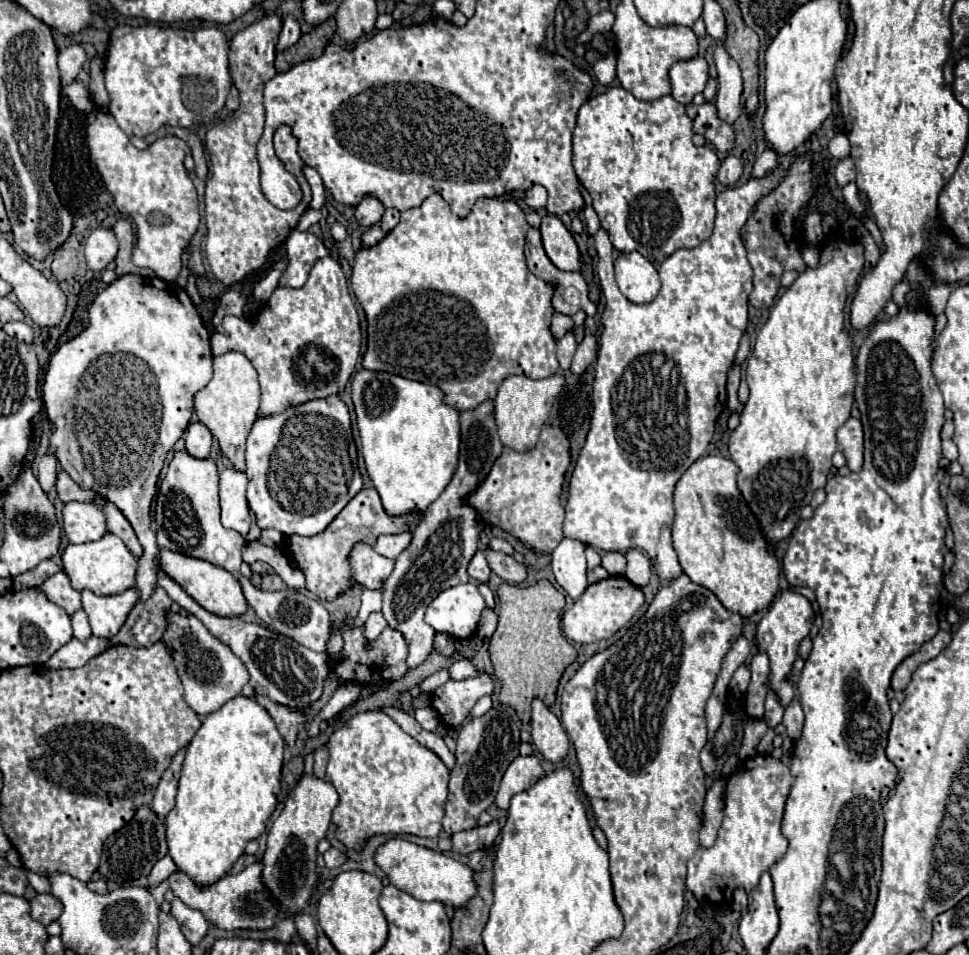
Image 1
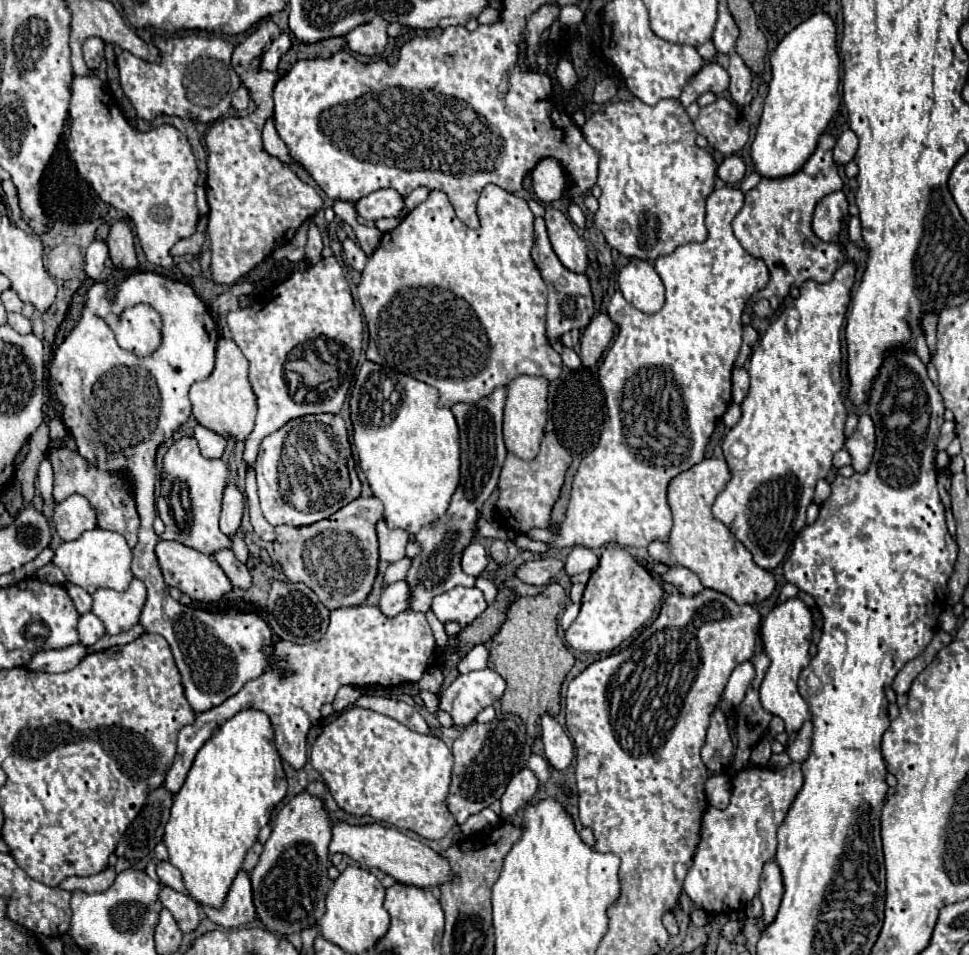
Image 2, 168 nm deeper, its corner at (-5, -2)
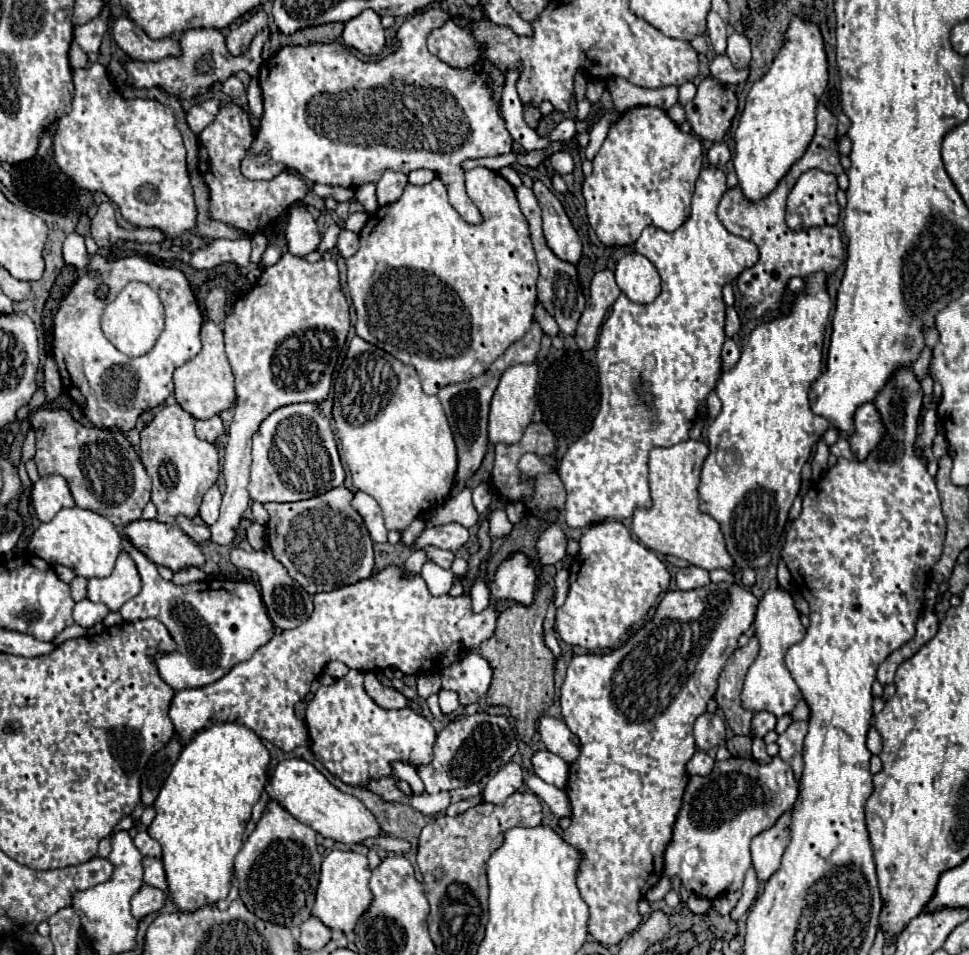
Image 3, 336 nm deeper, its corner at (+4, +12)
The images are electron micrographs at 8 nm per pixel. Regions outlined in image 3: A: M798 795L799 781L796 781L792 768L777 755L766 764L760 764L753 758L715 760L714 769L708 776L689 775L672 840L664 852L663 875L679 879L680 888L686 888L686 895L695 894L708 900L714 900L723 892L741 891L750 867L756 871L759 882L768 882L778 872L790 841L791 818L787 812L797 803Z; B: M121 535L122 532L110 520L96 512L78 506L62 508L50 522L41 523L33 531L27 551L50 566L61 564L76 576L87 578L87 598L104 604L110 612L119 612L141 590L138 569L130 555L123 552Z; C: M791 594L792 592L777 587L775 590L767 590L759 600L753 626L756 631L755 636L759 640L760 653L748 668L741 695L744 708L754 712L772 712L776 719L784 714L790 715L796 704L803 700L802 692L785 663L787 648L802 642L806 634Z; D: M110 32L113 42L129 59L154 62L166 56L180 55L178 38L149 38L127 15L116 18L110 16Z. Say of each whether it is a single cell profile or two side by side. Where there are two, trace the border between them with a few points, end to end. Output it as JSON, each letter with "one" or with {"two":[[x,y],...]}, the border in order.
{"A":{"two":[[786,813],[771,827],[758,833],[751,840],[750,858],[752,866]]},"B":{"two":[[122,552],[117,556],[114,567],[108,575],[104,577],[95,576],[88,579]]},"C":"one","D":"one"}

